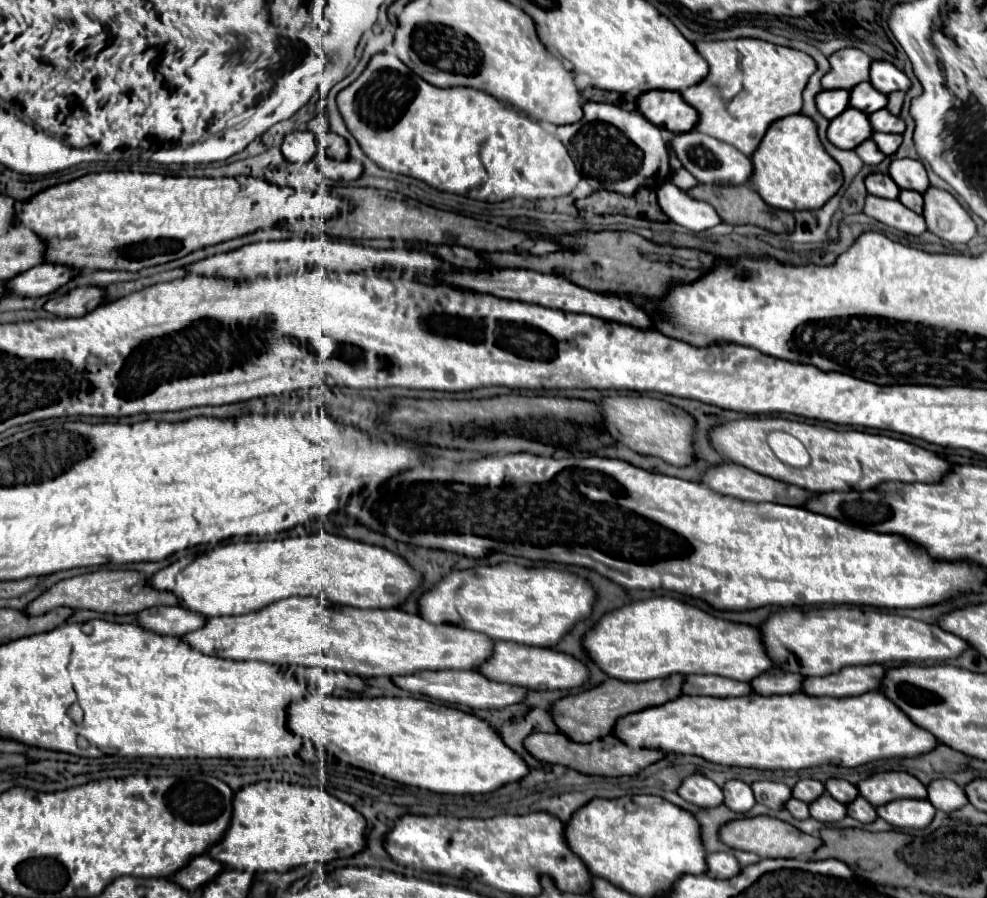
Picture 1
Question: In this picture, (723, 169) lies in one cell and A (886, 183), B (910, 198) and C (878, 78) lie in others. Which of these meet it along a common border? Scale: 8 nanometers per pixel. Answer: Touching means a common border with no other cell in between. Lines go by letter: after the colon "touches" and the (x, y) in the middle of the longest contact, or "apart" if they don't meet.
A: apart
B: apart
C: apart

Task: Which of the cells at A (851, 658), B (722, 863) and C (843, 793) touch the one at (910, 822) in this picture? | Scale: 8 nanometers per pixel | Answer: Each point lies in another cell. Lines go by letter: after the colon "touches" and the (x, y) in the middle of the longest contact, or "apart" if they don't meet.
A: apart
B: apart
C: apart

